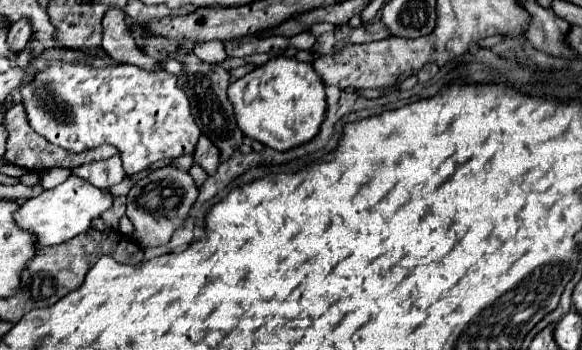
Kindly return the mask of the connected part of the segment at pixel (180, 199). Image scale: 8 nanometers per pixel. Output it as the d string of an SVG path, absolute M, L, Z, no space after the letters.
M171 165L163 169L155 169L149 177L139 179L135 187L131 187L127 195L127 217L135 225L135 239L139 245L145 247L159 247L167 245L171 235L183 227L189 217L191 207L195 205L199 189L189 173L177 171Z

